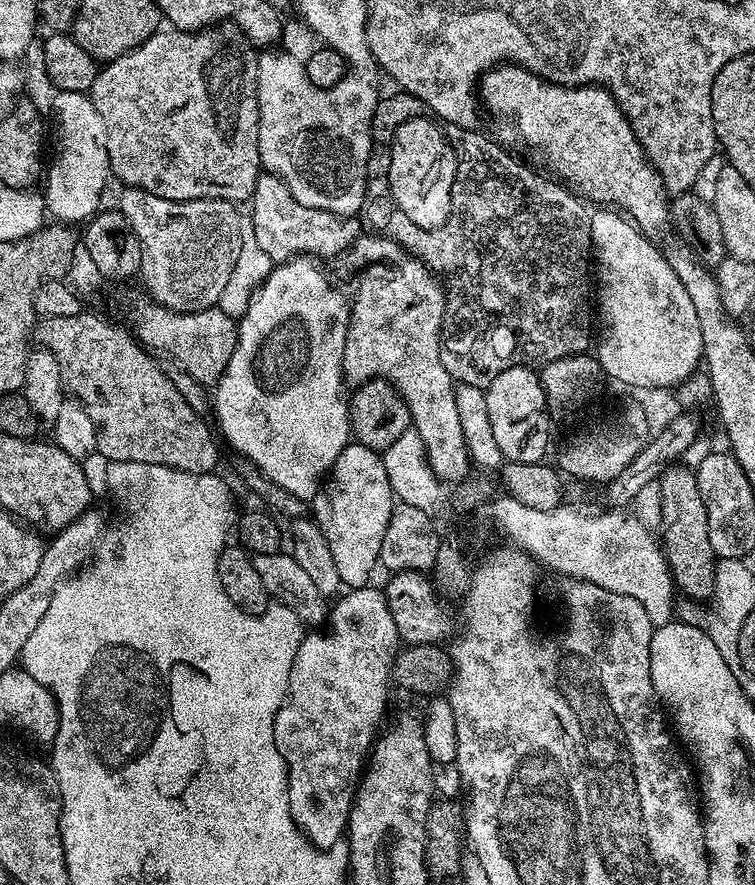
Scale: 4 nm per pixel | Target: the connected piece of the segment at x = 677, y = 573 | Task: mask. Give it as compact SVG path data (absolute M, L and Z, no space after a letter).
M666 467L658 481L662 498L658 536L662 541L664 556L668 559L668 568L672 571L672 579L679 591L683 595L685 592L692 600L704 600L707 596L709 599L716 591L718 557L710 546L710 526L706 526L706 506L698 490L695 471L691 467L676 467Z

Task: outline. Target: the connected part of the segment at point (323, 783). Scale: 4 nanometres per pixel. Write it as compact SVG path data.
M378 587L377 589L356 588L353 592L346 592L335 601L337 604L333 603L330 608L330 624L332 620L333 636L323 636L320 630L312 630L305 635L304 640L298 646L298 654L294 654L294 666L290 670L288 695L284 701L284 705L281 706L274 718L274 742L278 748L278 754L282 754L284 765L288 768L290 814L294 818L297 828L308 839L309 844L321 850L330 849L336 844L341 843L342 837L345 835L348 827L348 815L352 809L352 799L356 796L361 775L366 767L366 757L369 755L370 749L377 739L378 729L381 727L380 719L384 716L384 703L388 700L388 688L390 689L392 658L398 648L394 616L390 614L388 599L384 597L383 591Z

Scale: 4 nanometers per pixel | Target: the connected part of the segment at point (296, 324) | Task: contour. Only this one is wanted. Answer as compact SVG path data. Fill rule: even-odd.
M293 256L291 260L286 260L280 263L277 263L273 267L272 273L264 279L263 284L256 289L256 295L252 297L250 306L245 310L243 316L239 317L238 323L236 325L236 345L234 346L234 354L230 354L230 362L226 366L223 376L216 381L214 385L214 395L211 397L211 411L216 414L216 424L215 427L218 429L220 427L219 435L222 437L224 435L224 440L237 452L240 456L245 456L247 463L257 468L270 482L276 483L282 488L282 490L288 490L290 494L294 494L294 497L298 499L305 500L310 502L316 497L316 491L322 486L322 481L331 473L334 462L338 458L338 454L342 454L342 450L350 442L350 437L352 436L352 423L348 420L348 400L346 399L346 392L344 396L344 388L346 389L346 381L344 379L344 367L342 366L342 354L344 353L344 343L346 342L346 330L348 329L348 313L350 311L350 300L347 295L344 296L335 288L334 285L328 281L328 276L319 268L317 261L311 256Z

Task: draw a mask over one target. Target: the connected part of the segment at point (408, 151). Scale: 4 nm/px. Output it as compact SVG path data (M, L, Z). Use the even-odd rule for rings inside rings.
M429 117L401 121L392 138L388 160L387 191L410 222L420 229L436 229L448 218L453 182L457 172L456 155L443 129Z

